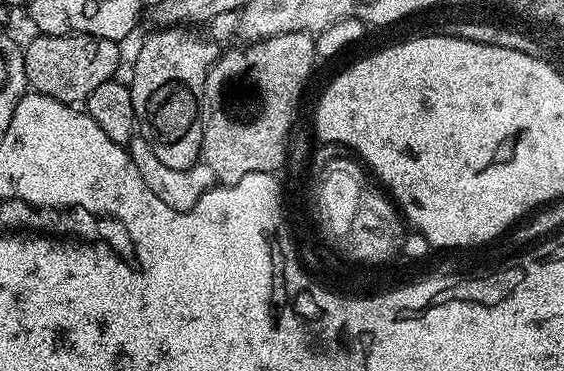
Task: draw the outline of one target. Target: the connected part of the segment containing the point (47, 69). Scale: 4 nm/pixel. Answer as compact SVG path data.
M73 33L72 35L52 35L51 37L44 37L39 35L36 39L32 40L32 43L28 43L24 47L22 58L24 59L24 71L26 72L26 83L27 86L35 93L42 93L45 97L51 97L57 101L63 101L65 105L74 105L75 103L85 102L88 95L92 95L92 91L96 91L96 87L100 87L100 83L105 81L115 80L116 74L114 73L118 69L118 64L122 61L122 53L120 50L119 42L113 41L112 39L100 39L99 37L93 37L87 33Z

